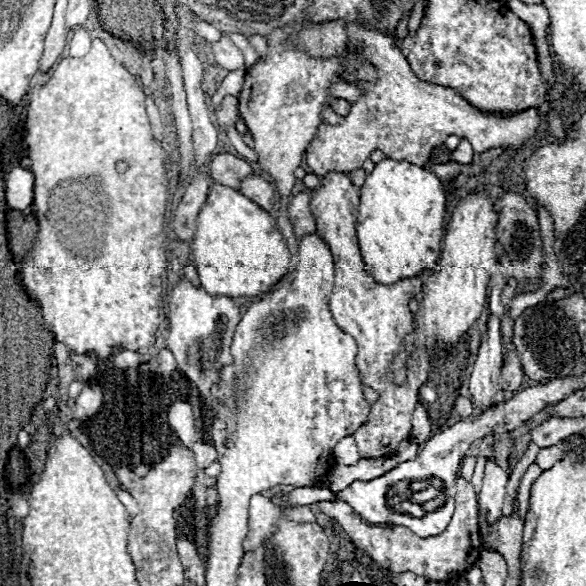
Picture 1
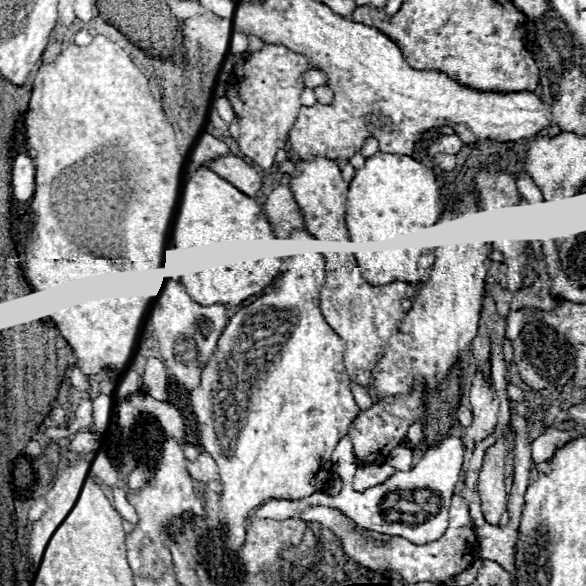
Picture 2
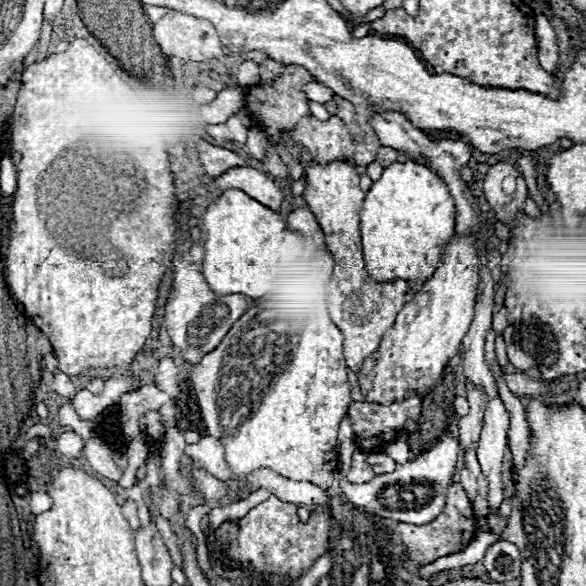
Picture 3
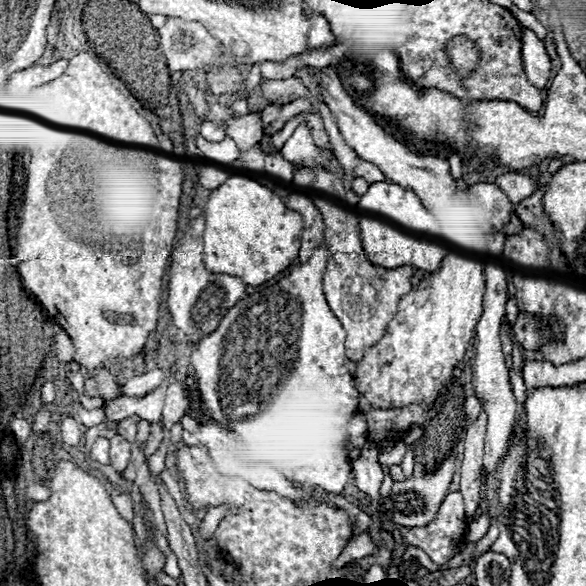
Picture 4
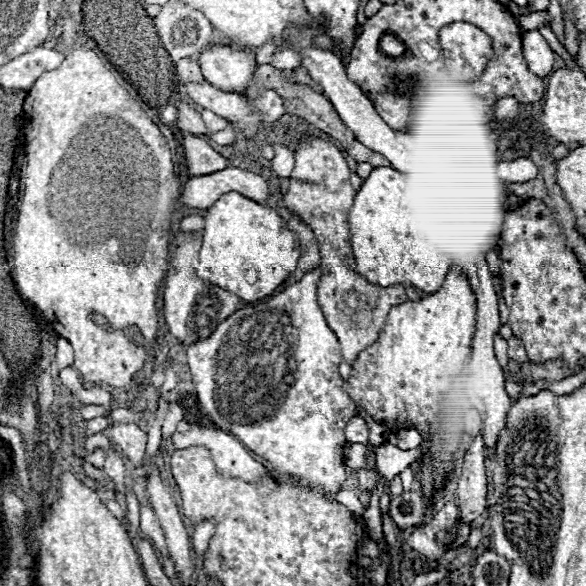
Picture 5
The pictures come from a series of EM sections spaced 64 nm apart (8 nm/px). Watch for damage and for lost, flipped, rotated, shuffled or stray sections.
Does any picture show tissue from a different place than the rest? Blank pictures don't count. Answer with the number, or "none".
none

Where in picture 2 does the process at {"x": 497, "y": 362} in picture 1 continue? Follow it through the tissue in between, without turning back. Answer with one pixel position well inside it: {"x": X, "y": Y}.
{"x": 485, "y": 399}

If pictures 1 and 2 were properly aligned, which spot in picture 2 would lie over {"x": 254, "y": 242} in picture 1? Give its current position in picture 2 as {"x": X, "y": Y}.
{"x": 237, "y": 226}

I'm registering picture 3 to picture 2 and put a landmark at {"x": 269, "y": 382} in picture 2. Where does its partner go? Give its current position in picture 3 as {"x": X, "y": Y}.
{"x": 277, "y": 371}

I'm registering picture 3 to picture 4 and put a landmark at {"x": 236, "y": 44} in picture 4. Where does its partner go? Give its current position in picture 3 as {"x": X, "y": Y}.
{"x": 228, "y": 32}

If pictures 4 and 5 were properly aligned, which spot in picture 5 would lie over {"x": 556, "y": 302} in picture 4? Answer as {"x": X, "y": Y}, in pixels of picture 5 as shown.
{"x": 550, "y": 323}

